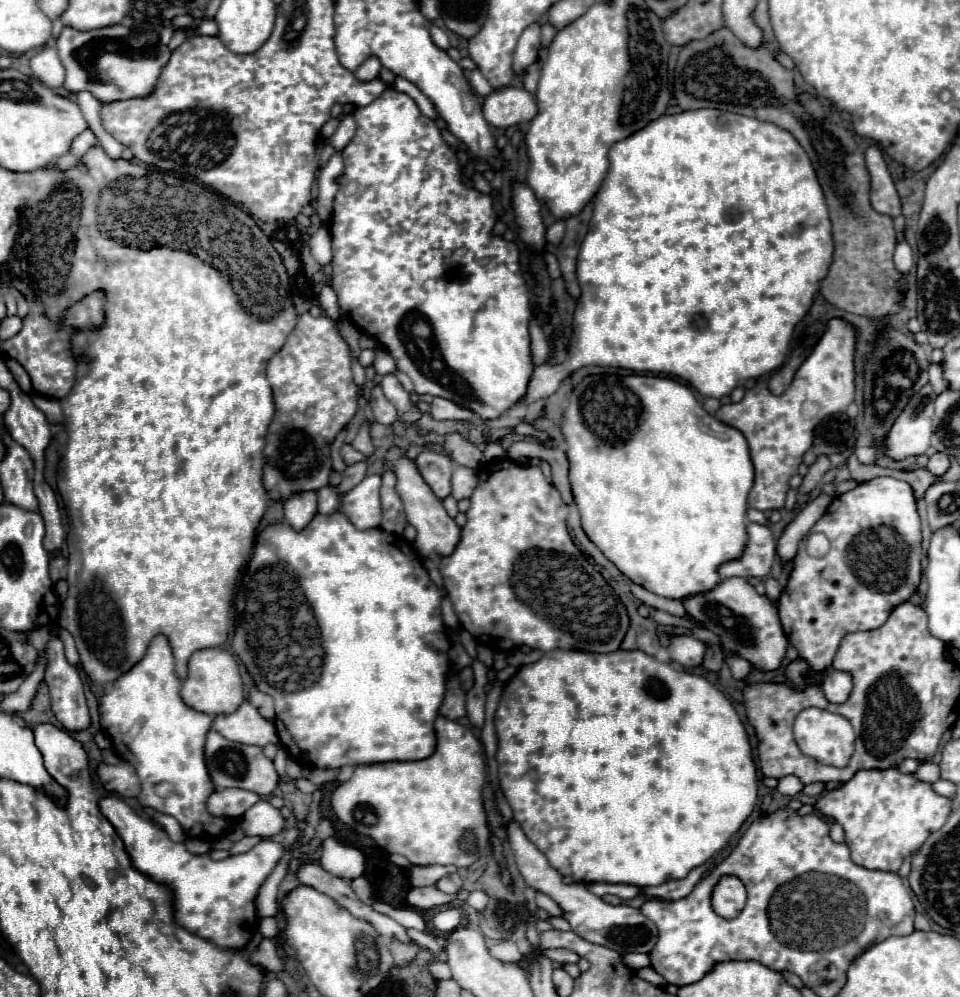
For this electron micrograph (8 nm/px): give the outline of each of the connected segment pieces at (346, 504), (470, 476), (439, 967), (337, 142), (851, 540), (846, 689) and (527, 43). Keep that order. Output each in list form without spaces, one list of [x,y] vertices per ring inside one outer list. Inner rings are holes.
[[[365,476],[351,492],[341,498],[341,512],[359,528],[377,528],[381,524],[381,504],[379,504],[381,476]]]
[[[455,466],[453,468],[453,492],[451,496],[455,500],[461,500],[461,498],[469,498],[477,486],[479,478],[477,478],[477,472],[467,468],[467,466]]]
[[[435,960],[435,962],[431,964],[431,974],[433,974],[437,980],[449,980],[449,978],[451,978],[449,966],[447,966],[445,962],[439,962],[439,960]]]
[[[349,114],[349,116],[345,116],[345,118],[341,120],[339,128],[333,132],[333,136],[329,138],[329,142],[331,142],[331,146],[333,146],[337,152],[341,152],[341,150],[351,142],[353,134],[355,134],[355,120],[353,120],[353,116]]]
[[[873,478],[859,484],[855,490],[837,496],[811,532],[823,532],[829,538],[831,548],[823,558],[811,558],[805,550],[805,542],[801,542],[799,552],[793,558],[793,572],[777,606],[783,630],[789,642],[797,648],[799,658],[803,658],[811,670],[823,672],[831,668],[837,646],[845,634],[881,628],[893,608],[907,602],[919,588],[923,558],[921,522],[913,490],[907,482],[895,478]]]
[[[831,668],[827,672],[827,678],[823,680],[821,684],[825,696],[829,702],[835,702],[835,704],[841,704],[849,698],[851,690],[853,690],[853,682],[851,682],[851,674],[845,672],[845,670],[835,670]]]
[[[533,24],[529,26],[519,42],[517,42],[517,48],[515,48],[515,54],[513,54],[513,70],[517,76],[525,74],[525,70],[535,62],[537,58],[537,52],[539,52],[539,34],[541,34],[541,26],[539,24]]]

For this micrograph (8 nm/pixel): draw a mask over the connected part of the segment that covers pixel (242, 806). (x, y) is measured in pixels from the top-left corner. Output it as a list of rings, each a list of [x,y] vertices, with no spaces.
[[[233,788],[233,790],[217,790],[209,796],[207,808],[211,814],[215,816],[231,816],[231,818],[239,818],[245,814],[245,810],[249,810],[253,804],[257,804],[261,800],[259,794],[249,792],[249,790],[241,790],[241,788]]]

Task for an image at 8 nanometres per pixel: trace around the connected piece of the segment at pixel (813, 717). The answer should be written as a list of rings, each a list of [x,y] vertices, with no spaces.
[[[805,708],[797,714],[793,732],[795,732],[795,740],[801,748],[801,752],[815,758],[821,764],[847,766],[849,758],[855,752],[855,730],[849,724],[849,720],[843,718],[841,714],[833,714],[833,712],[827,712],[821,708]]]

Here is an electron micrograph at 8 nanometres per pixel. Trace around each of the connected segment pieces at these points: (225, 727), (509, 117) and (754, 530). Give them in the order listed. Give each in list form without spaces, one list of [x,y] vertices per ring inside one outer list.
[[[243,702],[233,714],[215,716],[213,728],[219,734],[225,734],[225,738],[233,738],[233,742],[245,742],[255,746],[265,746],[269,742],[279,744],[275,724],[271,720],[265,720],[259,710],[249,702]]]
[[[509,86],[493,90],[483,102],[483,116],[495,128],[529,122],[533,114],[537,114],[537,102],[525,88]]]
[[[747,524],[749,542],[741,558],[731,560],[719,568],[719,574],[729,576],[755,576],[765,578],[773,566],[773,534],[767,526]]]

